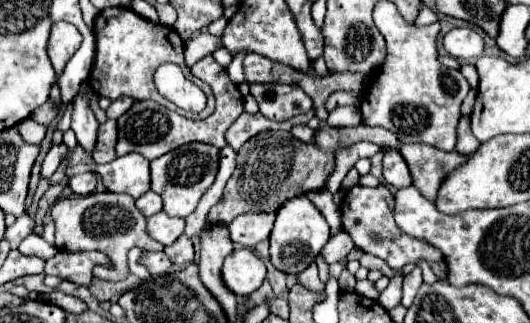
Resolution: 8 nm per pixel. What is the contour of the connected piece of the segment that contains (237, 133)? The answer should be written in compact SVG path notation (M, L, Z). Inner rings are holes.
M313 108L307 113L300 114L290 120L275 122L264 118L260 112L256 112L256 114L242 112L242 114L238 116L238 120L236 120L236 122L230 126L230 130L226 132L226 140L228 140L228 144L238 152L238 150L242 148L242 144L244 144L246 140L250 140L254 134L260 134L260 132L264 132L264 130L290 131L290 128L296 124L307 124L314 115L315 109Z

